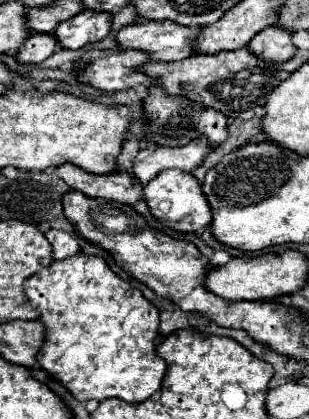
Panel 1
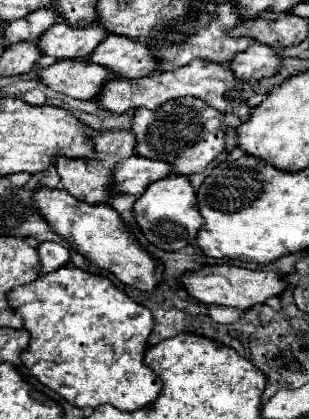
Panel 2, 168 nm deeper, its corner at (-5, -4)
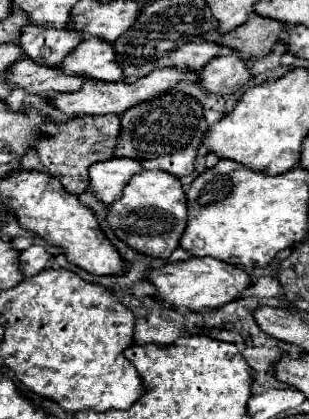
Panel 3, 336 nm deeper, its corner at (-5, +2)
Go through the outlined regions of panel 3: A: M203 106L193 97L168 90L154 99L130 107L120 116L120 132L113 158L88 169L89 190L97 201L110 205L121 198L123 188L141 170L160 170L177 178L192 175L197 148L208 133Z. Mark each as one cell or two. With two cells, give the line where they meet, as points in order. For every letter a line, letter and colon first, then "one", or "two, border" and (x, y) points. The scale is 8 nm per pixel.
A: two, border (113, 158), (132, 158), (144, 169)

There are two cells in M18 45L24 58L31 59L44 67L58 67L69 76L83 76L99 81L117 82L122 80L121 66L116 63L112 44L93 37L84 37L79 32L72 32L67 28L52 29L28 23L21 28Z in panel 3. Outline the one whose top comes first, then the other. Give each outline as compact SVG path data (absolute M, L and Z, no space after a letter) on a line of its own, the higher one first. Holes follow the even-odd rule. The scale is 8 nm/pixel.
M28 23L21 28L18 45L24 58L44 67L58 67L84 38L67 28L52 29Z
M88 36L63 59L60 68L69 76L83 76L106 82L122 80L121 66L116 63L112 44Z

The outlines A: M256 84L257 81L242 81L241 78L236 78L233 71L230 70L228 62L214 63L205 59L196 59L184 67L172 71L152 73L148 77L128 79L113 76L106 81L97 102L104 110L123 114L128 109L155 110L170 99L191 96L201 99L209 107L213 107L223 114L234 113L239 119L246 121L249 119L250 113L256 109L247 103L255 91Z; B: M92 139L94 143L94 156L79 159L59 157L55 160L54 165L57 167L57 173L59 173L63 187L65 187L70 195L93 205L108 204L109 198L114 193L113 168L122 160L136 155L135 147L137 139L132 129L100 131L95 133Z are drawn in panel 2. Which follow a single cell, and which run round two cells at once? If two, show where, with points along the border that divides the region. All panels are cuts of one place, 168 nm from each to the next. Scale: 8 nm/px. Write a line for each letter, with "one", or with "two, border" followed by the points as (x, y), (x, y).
A: one
B: one

